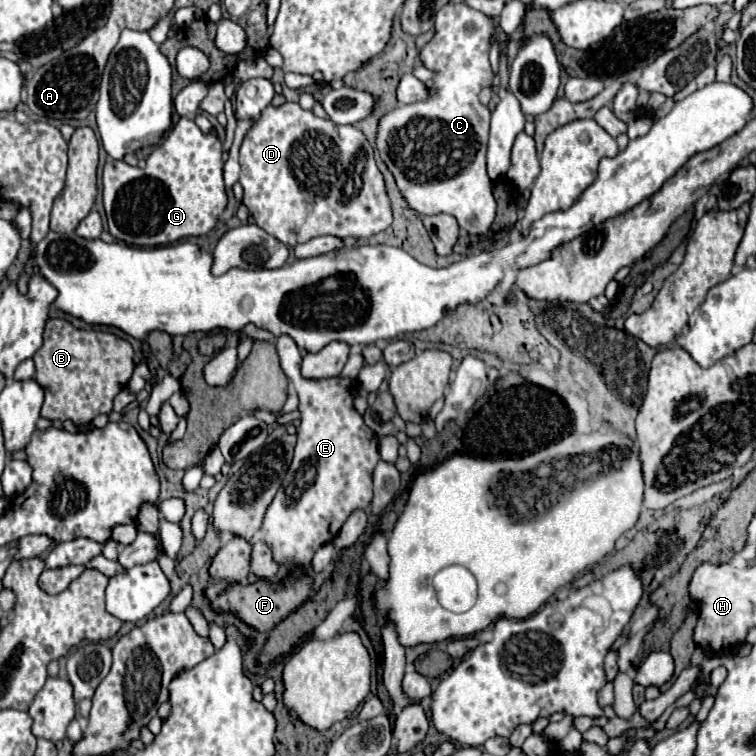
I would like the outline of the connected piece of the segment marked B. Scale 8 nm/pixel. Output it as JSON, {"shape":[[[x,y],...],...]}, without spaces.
{"shape":[[[50,319],[44,327],[44,345],[34,355],[34,381],[44,389],[40,415],[46,419],[82,425],[112,411],[112,399],[126,387],[134,371],[134,349],[126,339],[104,331],[76,329],[66,319]]]}

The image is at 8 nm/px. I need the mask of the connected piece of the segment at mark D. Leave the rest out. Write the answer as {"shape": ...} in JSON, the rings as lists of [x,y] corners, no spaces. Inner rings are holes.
{"shape":[[[284,103],[282,107],[268,105],[262,111],[240,147],[240,165],[240,185],[244,189],[242,203],[250,209],[256,225],[284,245],[294,247],[320,235],[370,237],[388,229],[392,223],[384,179],[362,131],[352,125],[338,127],[330,119],[320,119],[312,111],[304,111],[298,103]]]}

